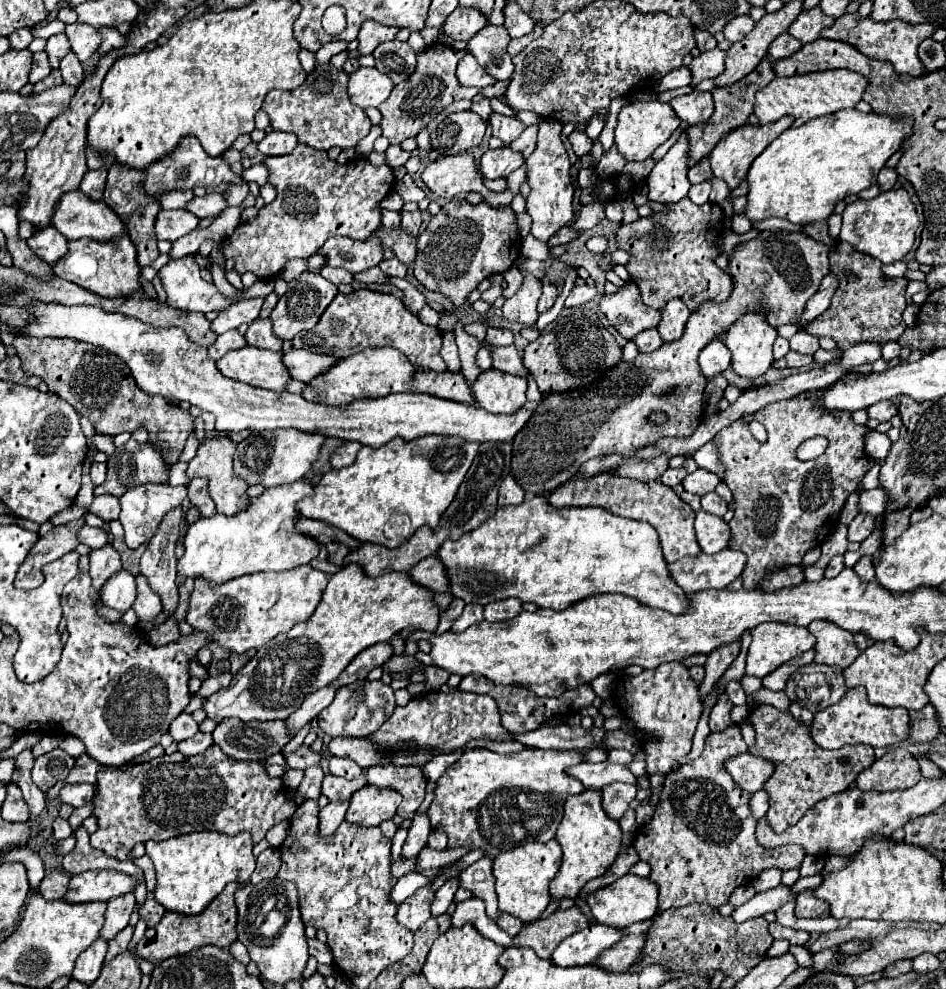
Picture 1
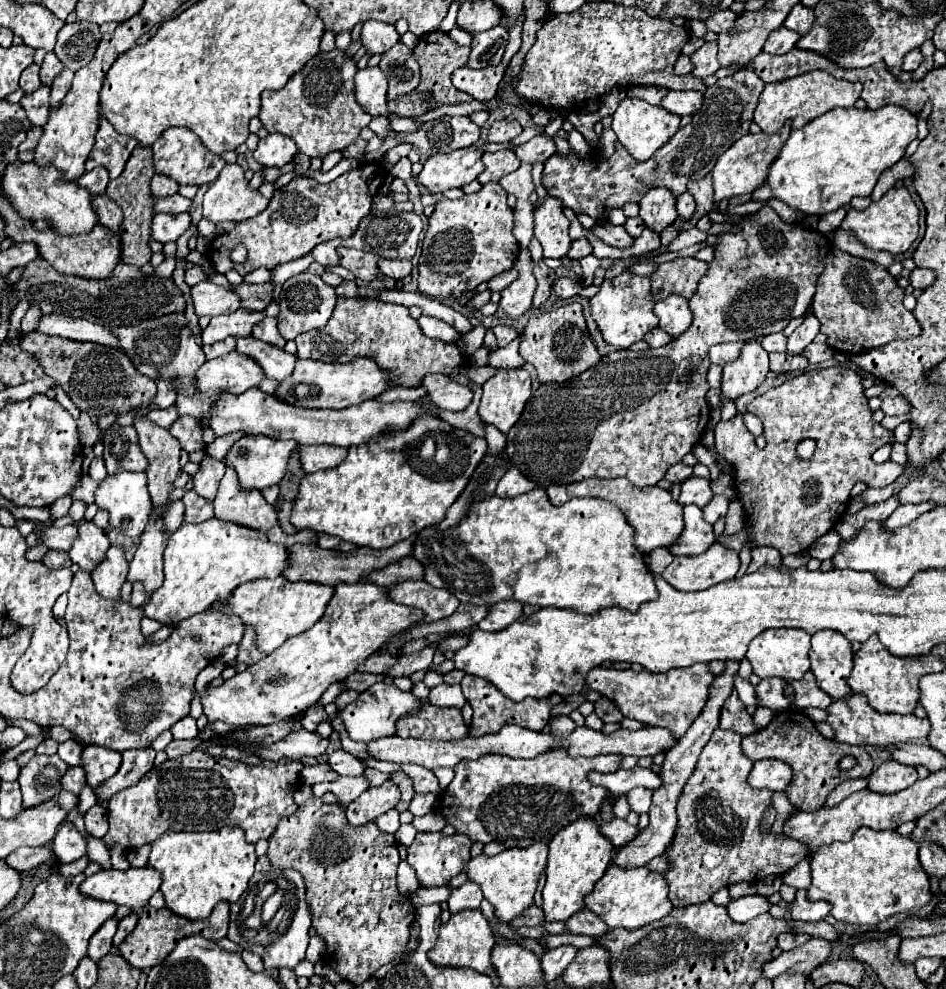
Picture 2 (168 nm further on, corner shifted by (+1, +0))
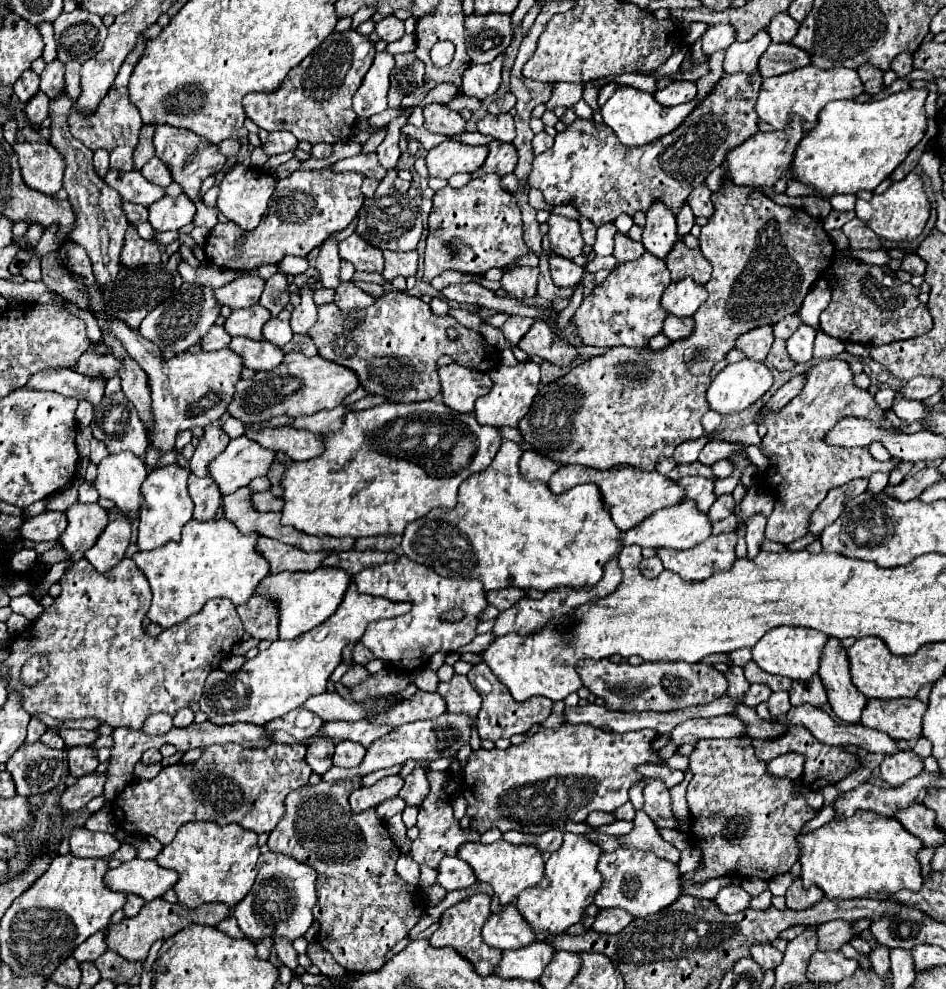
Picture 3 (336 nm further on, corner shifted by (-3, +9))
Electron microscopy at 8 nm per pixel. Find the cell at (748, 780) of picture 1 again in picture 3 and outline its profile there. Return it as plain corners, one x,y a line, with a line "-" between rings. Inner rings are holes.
782,754
768,762
768,774
796,780
802,776
804,768
804,756
802,754

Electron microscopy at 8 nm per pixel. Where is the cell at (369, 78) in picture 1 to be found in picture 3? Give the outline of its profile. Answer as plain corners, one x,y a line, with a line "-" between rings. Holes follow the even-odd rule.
378,52
374,64
366,72
362,86
354,94
354,112
360,118
370,118
386,110
386,94
390,86
390,72
394,68
394,56

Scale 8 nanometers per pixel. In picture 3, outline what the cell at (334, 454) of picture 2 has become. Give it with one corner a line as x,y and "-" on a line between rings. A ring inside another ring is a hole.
266,426
262,430
252,430
246,428
244,432
250,440
258,442
260,446
274,450
274,452
284,452
292,460
310,460
322,454
322,440
308,432
308,430
296,430
296,428
272,428

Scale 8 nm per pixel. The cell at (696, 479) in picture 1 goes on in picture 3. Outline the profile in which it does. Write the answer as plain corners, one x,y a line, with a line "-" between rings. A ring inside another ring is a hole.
684,476
678,480
678,484
684,488
686,492
686,500
694,500
700,512
708,512
712,502
716,500
714,496
714,480
710,478
702,478
702,476

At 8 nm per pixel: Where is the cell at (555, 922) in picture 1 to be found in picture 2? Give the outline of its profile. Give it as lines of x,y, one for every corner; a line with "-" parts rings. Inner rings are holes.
582,909
578,911
578,915
572,915
568,921
564,921
566,925
566,931
568,935
592,935
592,937
600,937
608,931
606,923
594,915
592,911
588,909

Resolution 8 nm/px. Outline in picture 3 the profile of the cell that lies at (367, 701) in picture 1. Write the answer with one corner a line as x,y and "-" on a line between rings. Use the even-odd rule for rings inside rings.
416,692
410,700
402,700
396,702
394,706
390,706
390,710
378,714
378,716
370,716
368,720
372,720
374,724
388,724
388,726
402,726
414,720
428,720
428,718
438,718
442,712
446,710
446,702
438,692

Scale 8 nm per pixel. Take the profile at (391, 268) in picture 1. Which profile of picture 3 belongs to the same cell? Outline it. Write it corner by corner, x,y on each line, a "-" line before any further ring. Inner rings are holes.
384,250
384,278
390,282
396,276
414,276
416,274
416,264
418,264
418,252
410,250
410,252
390,252

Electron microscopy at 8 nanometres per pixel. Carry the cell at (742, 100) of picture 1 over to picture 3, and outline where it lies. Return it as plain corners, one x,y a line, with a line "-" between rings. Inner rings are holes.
726,74
698,110
674,132
636,148
620,144
606,124
576,118
564,132
556,134
550,150
534,158
530,186
538,188
550,206
574,206
596,228
614,222
622,212
628,216
638,210
646,212
654,202
662,202
672,214
678,214
690,190
700,186
714,168
722,166
734,146
758,132
754,106
760,84
760,74

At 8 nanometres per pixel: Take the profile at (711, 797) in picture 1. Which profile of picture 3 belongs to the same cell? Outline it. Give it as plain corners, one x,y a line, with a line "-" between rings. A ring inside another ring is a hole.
750,738
730,740
702,740
690,754
692,780
688,784
686,800
692,814
692,826
688,840
702,850
702,866
696,872
684,874
682,882
706,882
718,876
754,876
760,880
772,880
778,874
790,872
798,860
798,834
806,822
810,822
818,810
806,804
806,788
800,794
794,790
794,782
786,778
774,778
766,774
766,762
758,760

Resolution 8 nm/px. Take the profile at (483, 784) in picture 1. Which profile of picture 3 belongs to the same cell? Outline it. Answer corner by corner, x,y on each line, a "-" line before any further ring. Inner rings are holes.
578,724
578,726
560,726
560,728
542,728
540,732
526,736
524,742
512,744
506,750
478,750
472,752
468,764
464,766
464,798
468,800
466,814
474,818
472,828
480,834
498,828
500,832
518,830
524,834
544,834
548,830
564,830
566,822
584,822
586,816
594,810
612,812
618,806
628,802
628,790
640,782
644,776
636,772
638,764
656,762
664,764
658,756
658,750
652,748
652,742
658,738
654,730
626,732
616,734
602,728

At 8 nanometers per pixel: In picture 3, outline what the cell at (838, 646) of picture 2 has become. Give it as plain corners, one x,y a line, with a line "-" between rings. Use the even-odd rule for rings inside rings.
830,638
822,654
818,676
822,678
828,694
828,704
832,706
834,714
842,722
858,724
868,698
864,694
858,694
858,688
850,680
848,666
848,656
846,650
840,648
840,640

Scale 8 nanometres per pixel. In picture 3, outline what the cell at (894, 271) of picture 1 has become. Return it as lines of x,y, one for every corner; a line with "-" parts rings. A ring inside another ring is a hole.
858,218
848,220
842,226
842,232
848,236
852,248
868,248
868,250
880,248
880,238

